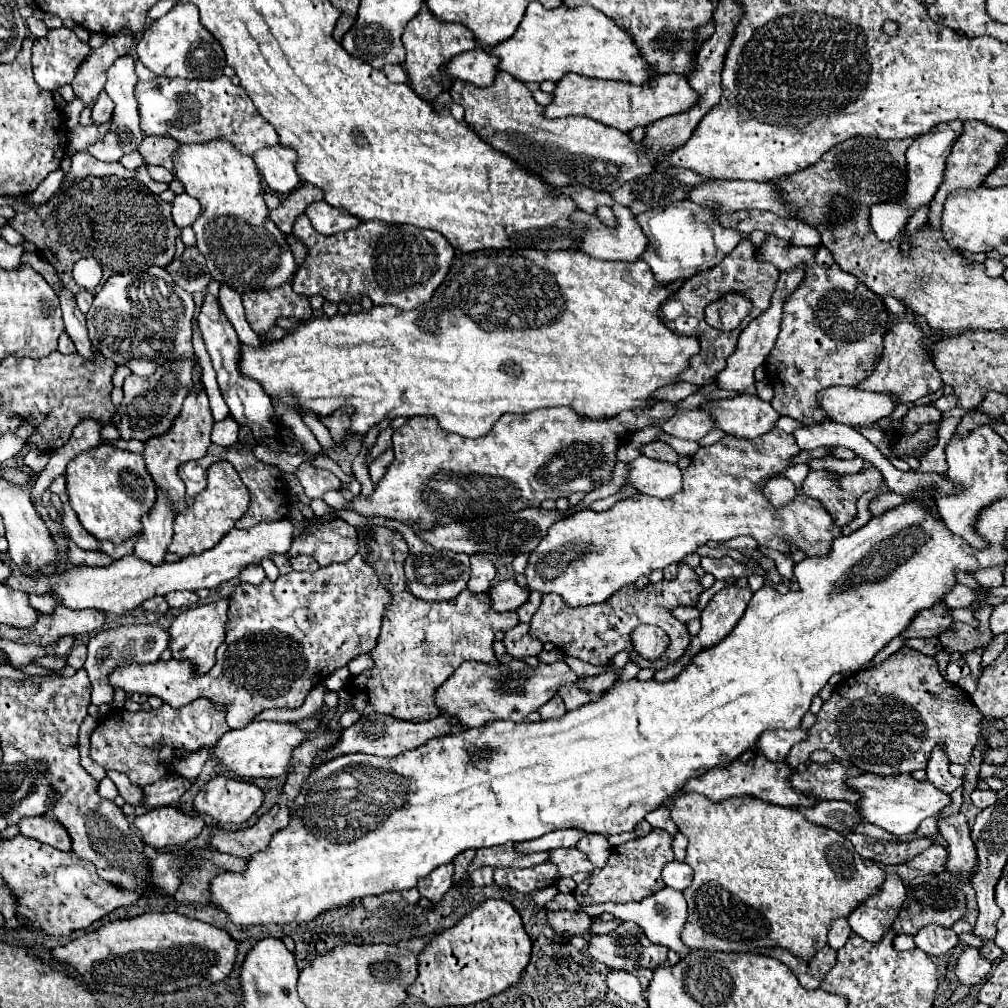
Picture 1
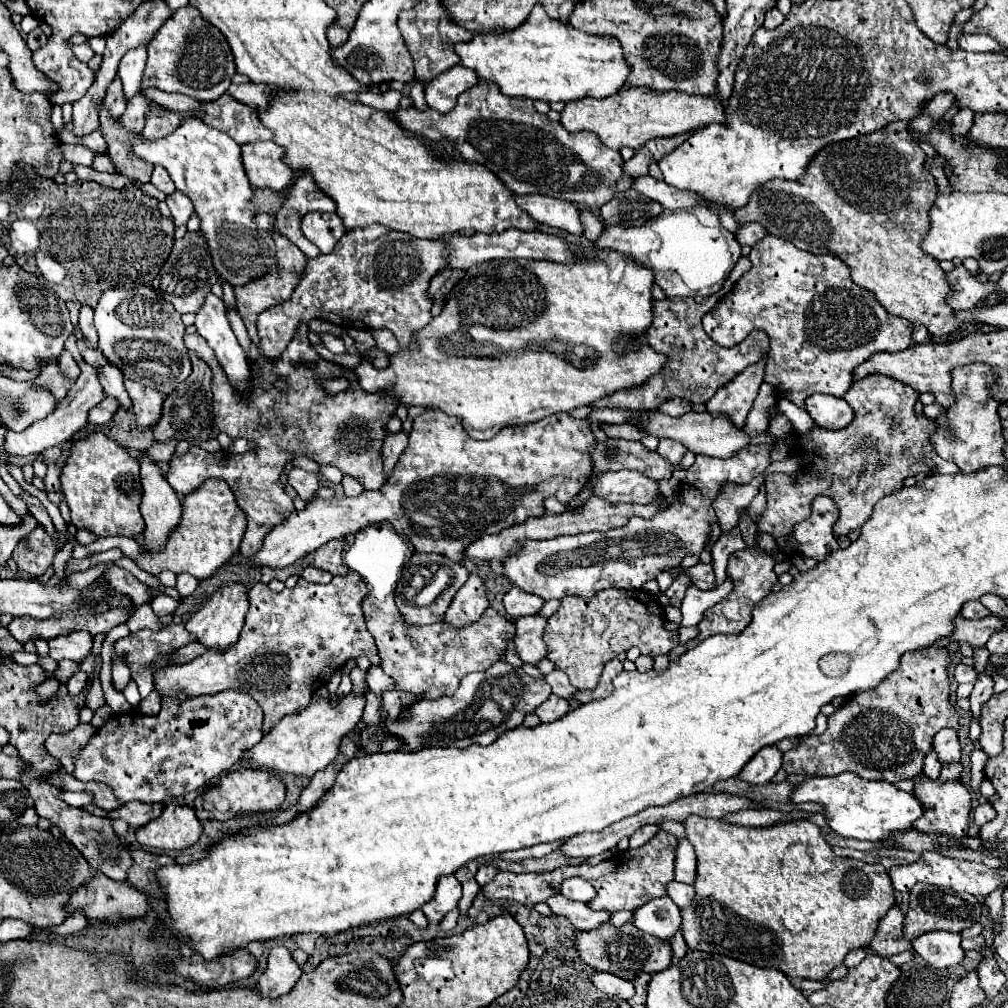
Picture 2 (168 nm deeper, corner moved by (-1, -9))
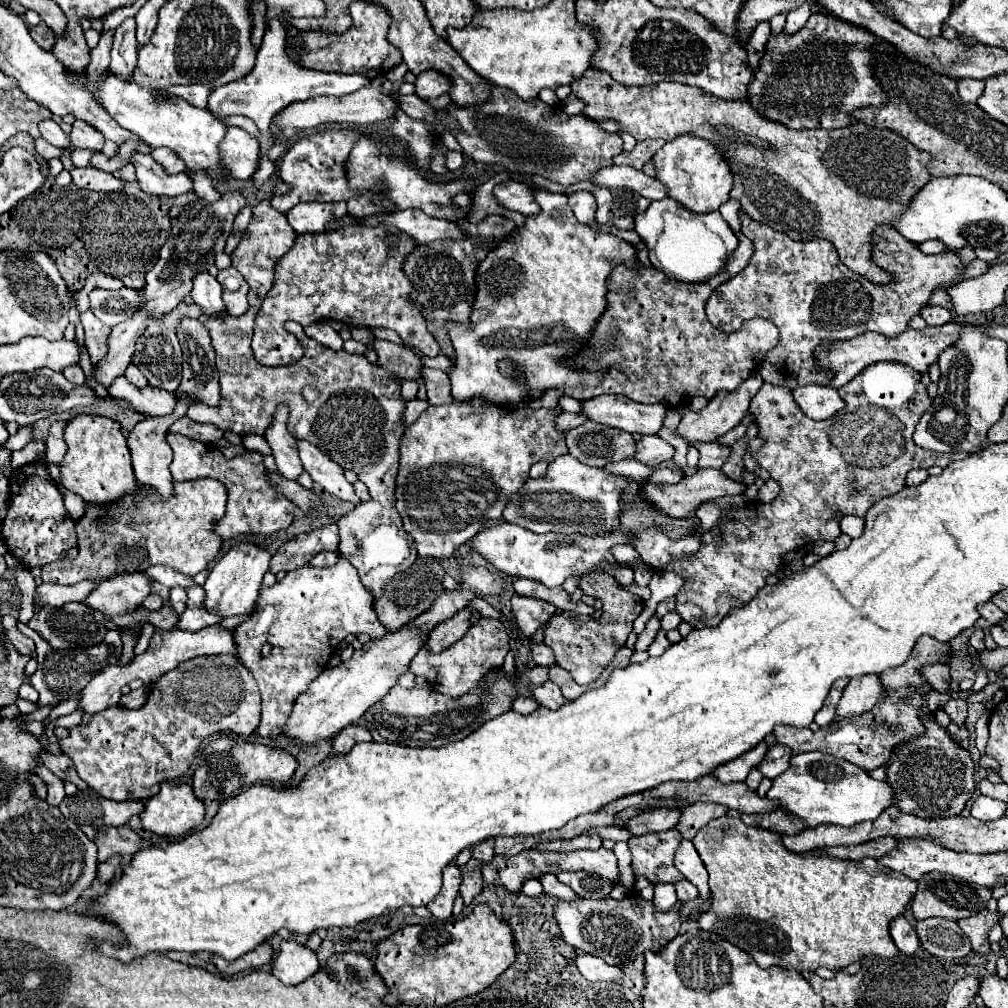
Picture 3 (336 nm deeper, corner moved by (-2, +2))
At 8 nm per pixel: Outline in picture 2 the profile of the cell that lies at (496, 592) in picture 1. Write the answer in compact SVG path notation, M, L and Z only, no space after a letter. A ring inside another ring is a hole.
M513 587L503 597L505 611L511 615L511 619L517 619L517 617L523 617L523 615L535 615L535 613L541 611L543 603L545 603L543 599L539 599L535 595L527 595L525 591L519 591L517 587Z

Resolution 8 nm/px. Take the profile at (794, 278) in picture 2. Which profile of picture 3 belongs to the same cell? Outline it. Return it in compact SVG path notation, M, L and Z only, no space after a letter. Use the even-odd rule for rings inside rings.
M740 212L740 218L742 234L752 240L754 254L740 274L712 292L706 306L708 320L726 334L736 332L748 318L760 316L772 320L780 330L780 342L764 360L794 374L800 386L830 384L832 380L832 370L818 366L816 348L830 348L832 342L844 342L870 330L888 338L900 336L908 328L908 322L920 314L936 288L944 286L948 290L964 278L964 264L956 252L946 250L928 256L892 226L880 226L872 234L872 260L894 274L892 284L878 286L846 268L836 256L836 248L824 240L796 242L784 232L750 220L744 212Z

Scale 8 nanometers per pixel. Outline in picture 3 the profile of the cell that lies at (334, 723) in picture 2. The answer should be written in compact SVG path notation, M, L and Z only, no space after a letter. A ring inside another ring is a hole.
M464 566L462 582L458 584L456 592L444 592L442 596L436 598L430 610L408 622L396 632L386 634L380 640L370 640L366 642L360 650L354 652L354 656L348 662L340 662L336 668L326 668L310 686L308 692L302 692L296 698L296 704L292 708L290 718L286 720L282 734L286 734L290 740L308 744L308 746L318 746L320 742L326 742L334 738L342 728L356 724L362 714L392 686L398 684L398 676L402 676L410 664L410 660L416 656L420 646L424 644L428 632L444 622L446 618L452 618L456 612L460 612L466 604L470 604L472 598L476 596L486 596L486 594L500 594L504 590L504 580L500 576L494 576L486 568L472 568Z

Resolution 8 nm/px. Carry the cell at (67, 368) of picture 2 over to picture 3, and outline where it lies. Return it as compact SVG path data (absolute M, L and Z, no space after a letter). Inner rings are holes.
M72 364L72 366L64 368L62 374L64 374L72 384L84 384L84 382L86 382L86 376L84 376L84 372L82 372L82 368L80 368L78 364Z

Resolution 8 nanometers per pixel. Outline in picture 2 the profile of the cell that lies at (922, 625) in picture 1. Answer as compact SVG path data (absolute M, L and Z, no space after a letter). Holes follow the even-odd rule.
M989 615L987 619L981 619L981 621L967 621L963 617L957 617L955 627L957 629L955 629L955 635L951 635L951 641L965 641L971 647L985 645L995 631L1007 629L1007 625L995 615Z

